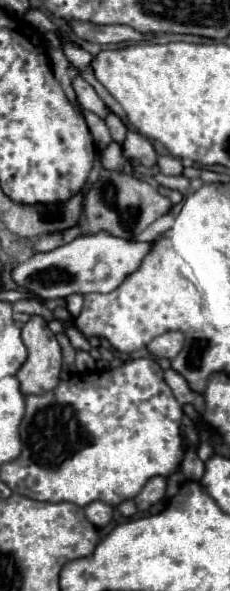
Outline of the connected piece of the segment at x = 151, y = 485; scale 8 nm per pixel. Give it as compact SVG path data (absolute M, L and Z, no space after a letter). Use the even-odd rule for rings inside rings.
M155 476L151 478L145 488L135 496L135 504L139 510L149 510L155 502L159 502L163 496L165 496L165 486L167 486L167 480L161 478L161 476Z

